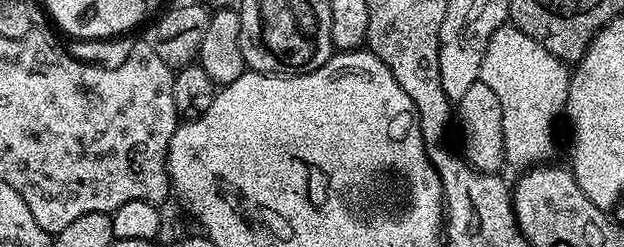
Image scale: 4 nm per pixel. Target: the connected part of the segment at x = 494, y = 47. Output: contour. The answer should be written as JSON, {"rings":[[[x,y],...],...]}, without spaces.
{"rings":[[[503,25],[490,37],[489,47],[482,58],[479,82],[490,85],[502,105],[502,137],[504,157],[509,164],[531,169],[543,164],[552,155],[552,130],[556,118],[565,114],[568,106],[570,71],[534,37],[526,37],[518,28]]]}

